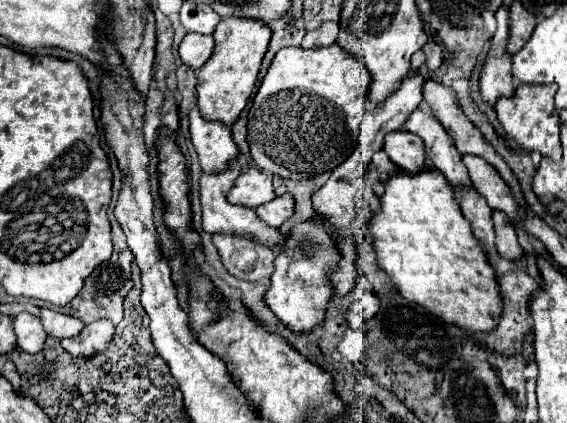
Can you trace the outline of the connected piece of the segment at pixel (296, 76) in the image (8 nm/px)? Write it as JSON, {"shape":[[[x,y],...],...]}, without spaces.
{"shape":[[[332,44],[332,46],[326,46],[326,48],[314,48],[314,50],[304,50],[304,48],[282,48],[278,50],[278,54],[274,56],[256,96],[254,96],[254,102],[252,102],[252,108],[248,112],[248,146],[250,146],[250,154],[256,162],[258,168],[270,172],[270,174],[276,174],[284,180],[304,180],[304,178],[314,178],[318,174],[324,174],[324,172],[330,172],[334,170],[338,164],[342,164],[356,148],[356,140],[358,140],[358,134],[360,134],[360,124],[362,124],[362,116],[364,116],[364,100],[366,100],[366,94],[368,94],[368,84],[370,84],[370,72],[366,68],[366,64],[346,52],[344,48],[340,48],[338,44]]]}

